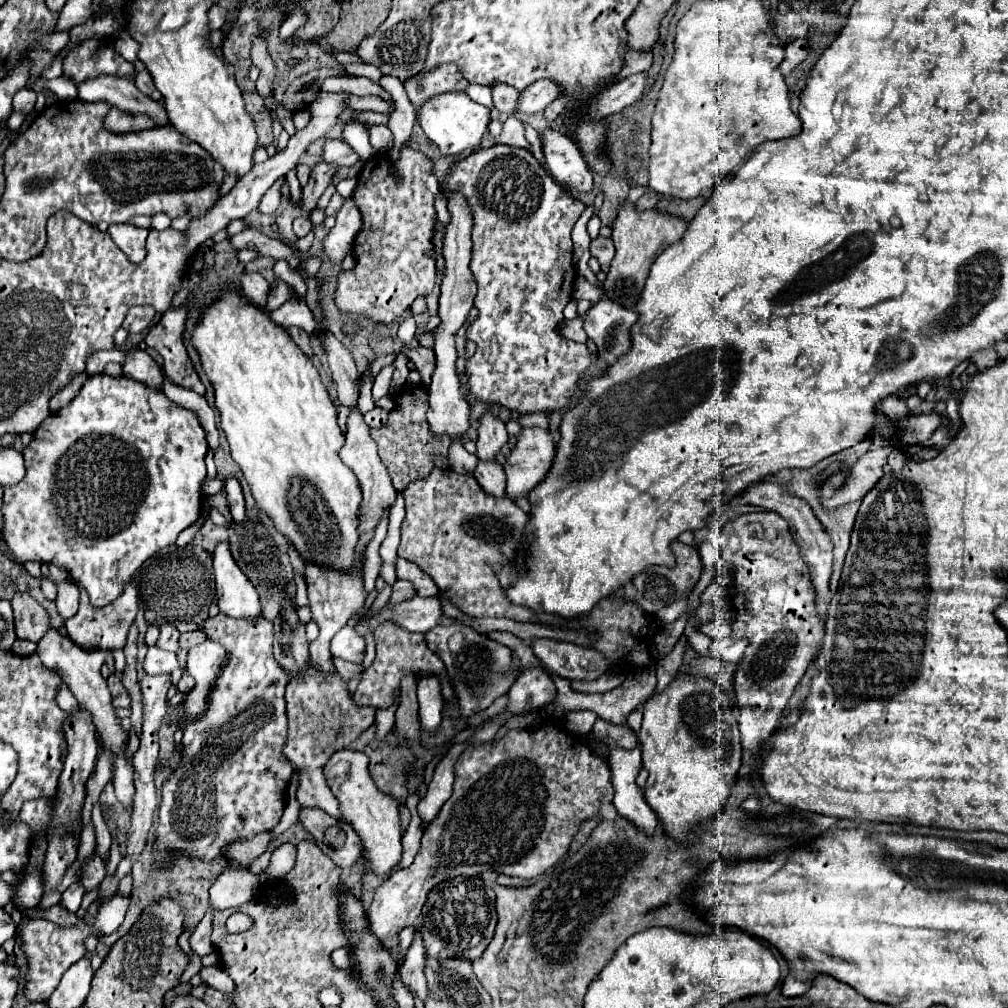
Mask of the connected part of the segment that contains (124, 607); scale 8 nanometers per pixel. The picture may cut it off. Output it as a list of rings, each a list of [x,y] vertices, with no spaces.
[[[131,580],[127,584],[127,590],[119,596],[119,600],[103,606],[103,608],[93,608],[89,598],[87,598],[87,592],[79,586],[81,590],[81,606],[79,606],[79,612],[65,620],[65,626],[69,630],[69,638],[83,646],[85,650],[95,650],[101,646],[101,650],[123,650],[125,646],[125,638],[127,638],[127,632],[129,632],[129,626],[133,624],[135,620],[135,614],[137,614],[137,588],[135,588],[135,580]]]

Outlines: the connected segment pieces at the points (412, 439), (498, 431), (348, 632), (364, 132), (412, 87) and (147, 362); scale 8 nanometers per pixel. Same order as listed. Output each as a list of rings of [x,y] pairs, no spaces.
[[[405,384],[395,398],[395,408],[389,412],[387,424],[383,428],[371,430],[371,438],[377,442],[379,458],[387,466],[397,492],[401,492],[403,486],[407,486],[409,482],[425,478],[435,468],[435,464],[433,464],[435,454],[447,454],[451,440],[447,436],[439,438],[431,432],[429,422],[425,418],[427,406],[429,406],[429,402],[427,402],[425,386]]]
[[[485,412],[479,420],[477,428],[477,458],[481,460],[493,460],[501,446],[507,442],[507,430],[505,422],[499,420],[495,414]]]
[[[345,626],[331,640],[331,654],[343,660],[361,664],[365,656],[365,638],[351,626]]]
[[[347,122],[345,130],[343,130],[343,138],[361,156],[363,162],[367,162],[369,158],[373,158],[377,154],[371,148],[371,144],[369,144],[369,130],[367,130],[367,126],[363,126],[359,122]]]
[[[453,64],[435,66],[431,70],[427,70],[425,74],[421,72],[419,76],[405,82],[407,96],[413,102],[413,106],[417,106],[417,108],[433,94],[443,94],[449,90],[465,90],[467,86],[469,86],[469,82],[463,78],[459,68]]]
[[[138,349],[129,355],[122,364],[123,375],[127,378],[135,378],[135,380],[143,380],[143,384],[147,384],[153,390],[161,390],[163,386],[163,372],[159,368],[159,364],[149,356],[149,354]]]

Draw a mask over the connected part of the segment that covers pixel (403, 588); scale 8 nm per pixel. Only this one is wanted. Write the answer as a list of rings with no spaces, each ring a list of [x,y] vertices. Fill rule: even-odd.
[[[397,580],[395,584],[393,584],[393,594],[391,594],[391,604],[397,604],[397,602],[403,602],[403,600],[407,600],[407,598],[411,598],[411,596],[415,596],[415,590],[413,590],[413,586],[411,586],[411,582],[407,582],[407,580]]]

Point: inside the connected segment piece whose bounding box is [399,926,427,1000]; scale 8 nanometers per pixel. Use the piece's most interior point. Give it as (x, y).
(412, 971)

